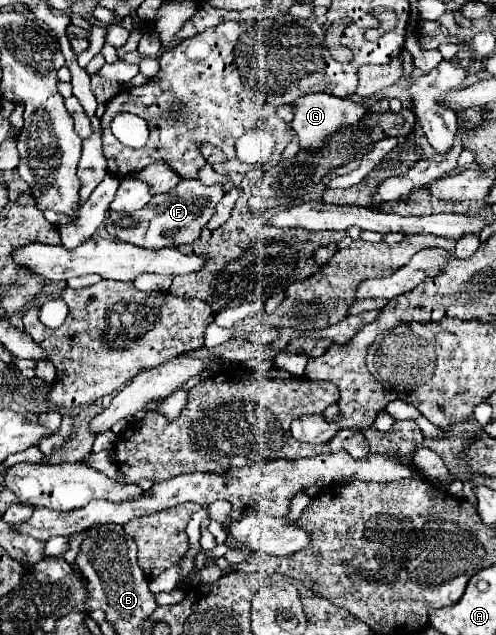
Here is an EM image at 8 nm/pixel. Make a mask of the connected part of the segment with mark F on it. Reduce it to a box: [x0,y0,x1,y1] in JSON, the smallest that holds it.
[106,179,224,249]

